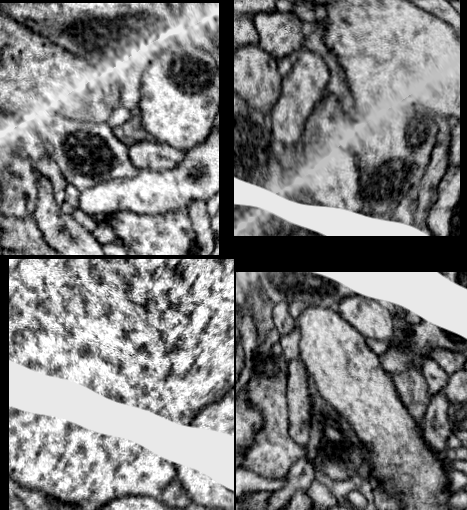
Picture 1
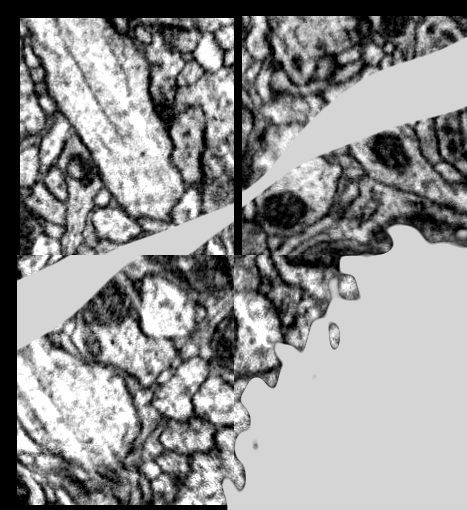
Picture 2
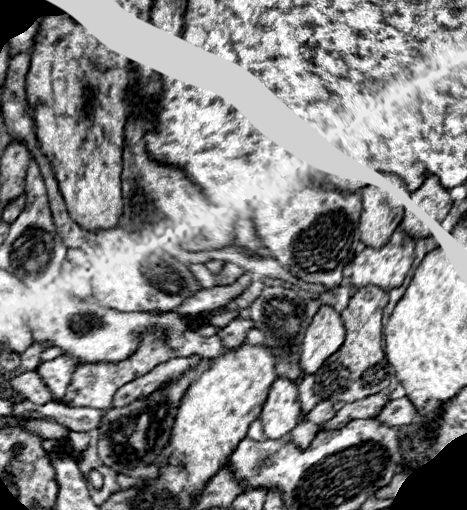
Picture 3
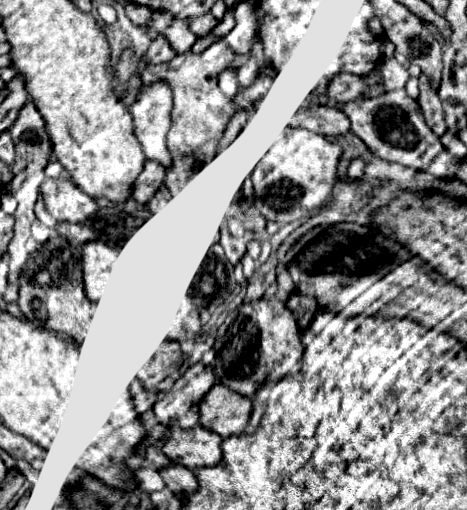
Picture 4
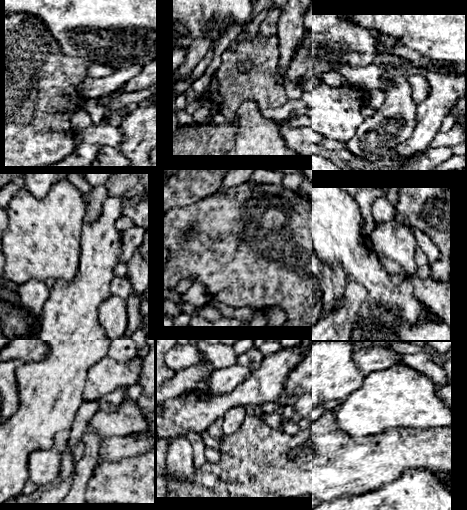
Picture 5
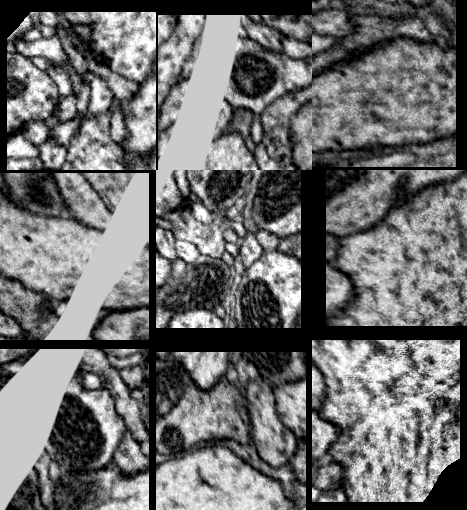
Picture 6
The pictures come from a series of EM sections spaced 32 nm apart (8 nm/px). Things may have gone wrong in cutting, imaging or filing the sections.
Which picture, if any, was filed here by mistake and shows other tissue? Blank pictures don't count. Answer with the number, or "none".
5

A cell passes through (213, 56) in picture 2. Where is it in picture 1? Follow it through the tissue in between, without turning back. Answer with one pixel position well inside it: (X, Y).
(240, 482)

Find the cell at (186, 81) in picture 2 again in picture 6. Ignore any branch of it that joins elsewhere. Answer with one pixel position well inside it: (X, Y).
(54, 156)

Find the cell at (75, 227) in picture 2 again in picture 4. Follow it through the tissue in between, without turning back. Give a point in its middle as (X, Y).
(34, 150)

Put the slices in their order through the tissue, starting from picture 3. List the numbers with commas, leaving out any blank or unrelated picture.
3, 1, 6, 4, 2

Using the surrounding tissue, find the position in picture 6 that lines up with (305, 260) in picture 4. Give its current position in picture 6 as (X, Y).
(273, 209)

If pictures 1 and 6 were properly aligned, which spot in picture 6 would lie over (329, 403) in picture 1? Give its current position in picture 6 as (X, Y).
(61, 219)

